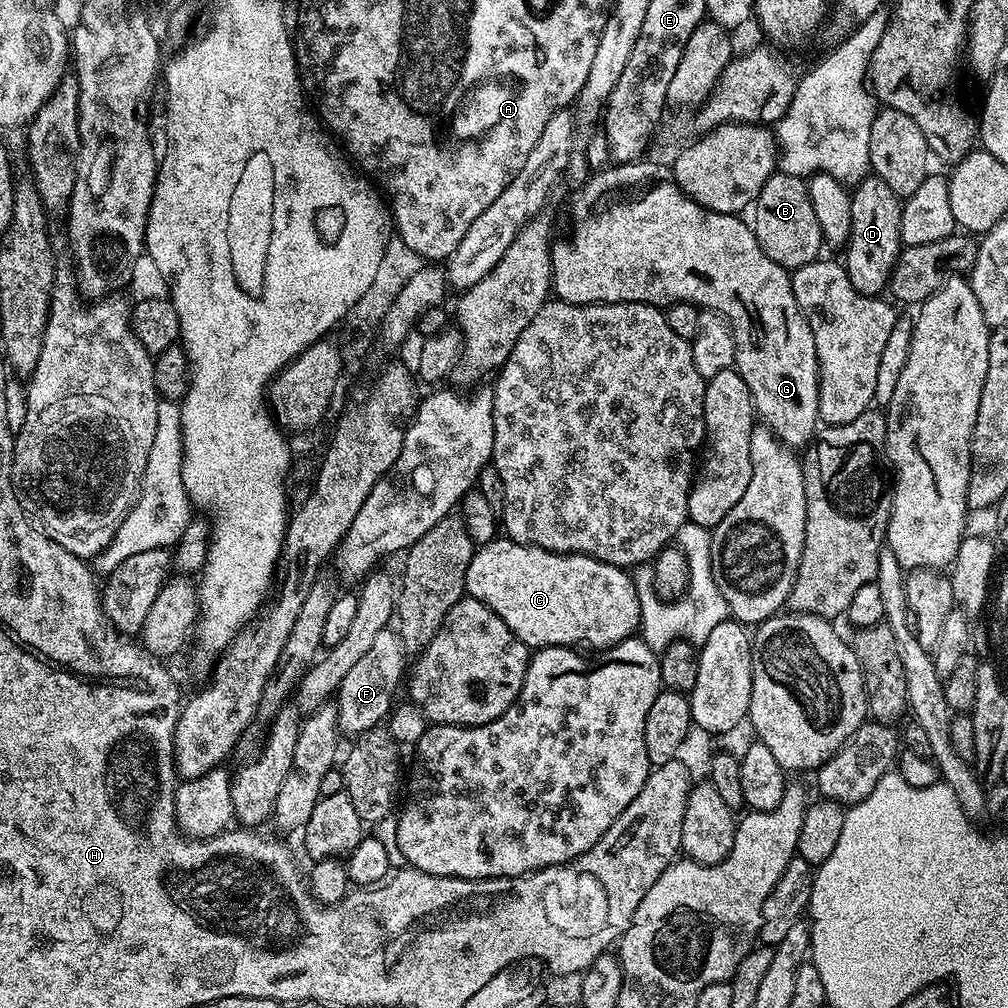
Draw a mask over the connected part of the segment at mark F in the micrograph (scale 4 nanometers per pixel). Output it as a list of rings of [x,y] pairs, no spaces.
[[[391,627],[384,628],[382,634],[374,637],[370,651],[364,655],[342,678],[340,689],[335,692],[334,703],[337,708],[337,726],[339,731],[350,738],[360,737],[363,732],[375,729],[381,722],[387,721],[394,708],[392,699],[396,696],[396,687],[401,687],[406,676],[406,653],[400,641],[399,631]]]

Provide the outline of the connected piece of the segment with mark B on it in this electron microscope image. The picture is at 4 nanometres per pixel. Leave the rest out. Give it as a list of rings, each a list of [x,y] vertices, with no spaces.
[[[777,170],[762,186],[754,207],[751,209],[750,225],[756,234],[758,246],[766,257],[789,270],[806,266],[821,255],[820,248],[825,247],[824,235],[818,226],[818,214],[814,214],[814,205],[810,203],[807,183],[801,177]]]

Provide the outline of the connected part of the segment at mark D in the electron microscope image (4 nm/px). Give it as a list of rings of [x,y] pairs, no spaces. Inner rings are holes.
[[[869,174],[864,177],[864,179],[855,187],[851,189],[852,201],[850,202],[850,238],[848,239],[847,244],[844,245],[842,249],[842,263],[846,274],[848,275],[848,281],[850,286],[854,286],[854,290],[858,294],[863,296],[880,296],[881,293],[885,291],[888,287],[888,280],[892,277],[892,271],[896,265],[896,259],[900,256],[901,243],[900,243],[900,205],[902,203],[901,197],[894,194],[894,190],[890,190],[890,186],[886,186],[886,182],[882,182],[882,178],[878,178],[875,174]]]

